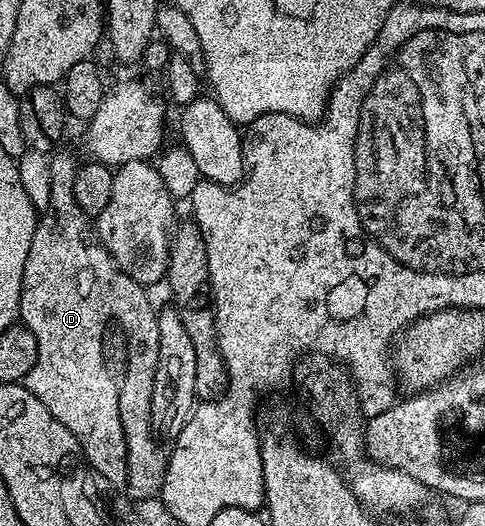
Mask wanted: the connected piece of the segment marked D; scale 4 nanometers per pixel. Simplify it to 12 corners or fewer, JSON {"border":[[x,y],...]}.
{"border":[[51,193],[18,313],[24,386],[127,500],[161,492],[158,311]]}

